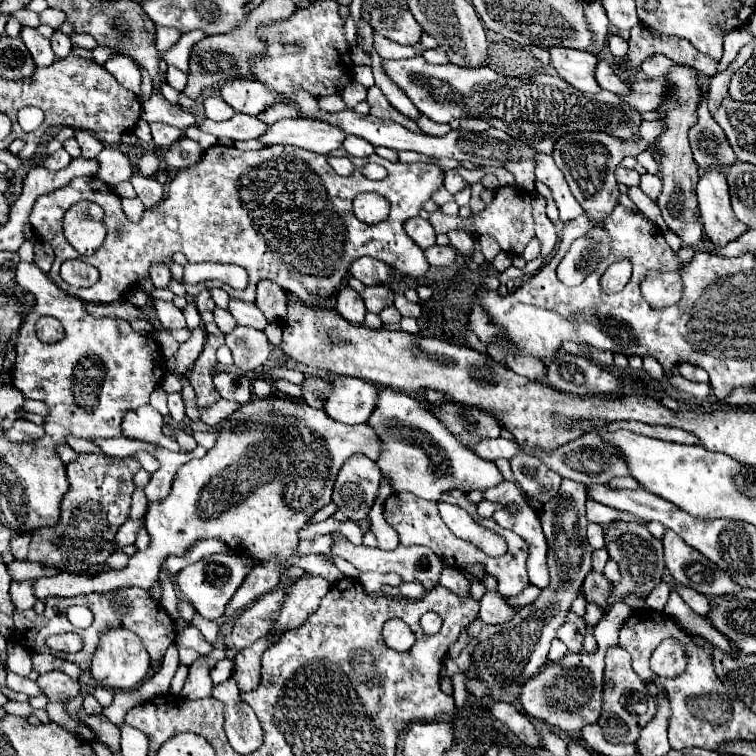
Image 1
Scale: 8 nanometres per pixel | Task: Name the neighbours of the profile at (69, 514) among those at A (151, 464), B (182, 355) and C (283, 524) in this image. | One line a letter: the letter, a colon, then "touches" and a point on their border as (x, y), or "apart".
A: touches (137, 460)
B: apart
C: touches (83, 575)

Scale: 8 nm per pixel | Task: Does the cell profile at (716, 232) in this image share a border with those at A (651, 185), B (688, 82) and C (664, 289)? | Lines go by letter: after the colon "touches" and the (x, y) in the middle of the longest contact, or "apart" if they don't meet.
A: apart
B: touches (698, 206)
C: apart

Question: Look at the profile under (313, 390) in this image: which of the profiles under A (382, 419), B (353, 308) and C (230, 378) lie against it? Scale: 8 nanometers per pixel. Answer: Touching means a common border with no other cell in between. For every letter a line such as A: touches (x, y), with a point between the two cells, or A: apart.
A: apart
B: apart
C: apart

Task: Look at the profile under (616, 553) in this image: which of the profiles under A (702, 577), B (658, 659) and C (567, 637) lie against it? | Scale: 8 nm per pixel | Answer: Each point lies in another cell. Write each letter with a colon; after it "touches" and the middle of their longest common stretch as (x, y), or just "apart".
A: touches (663, 557)
B: apart
C: touches (585, 622)

